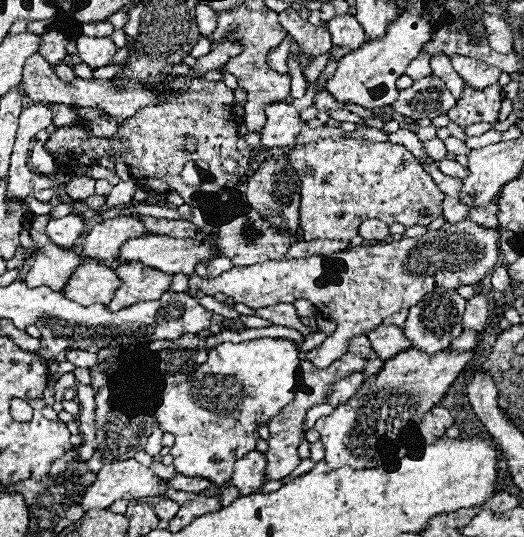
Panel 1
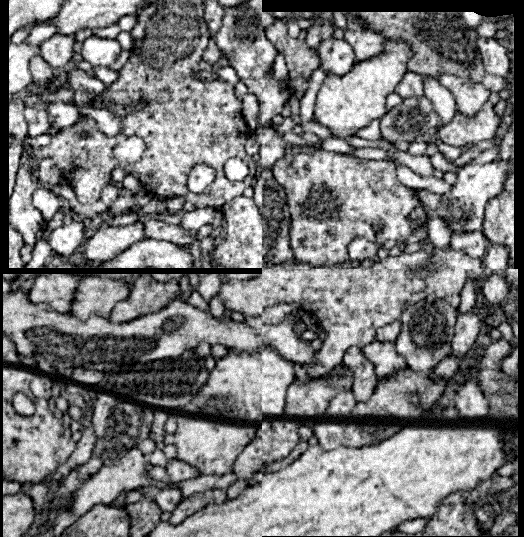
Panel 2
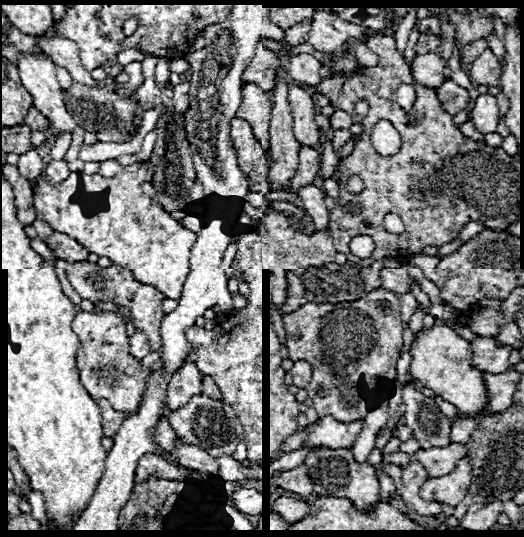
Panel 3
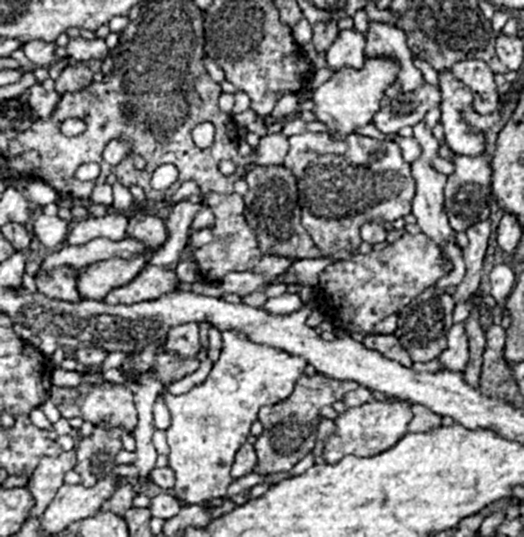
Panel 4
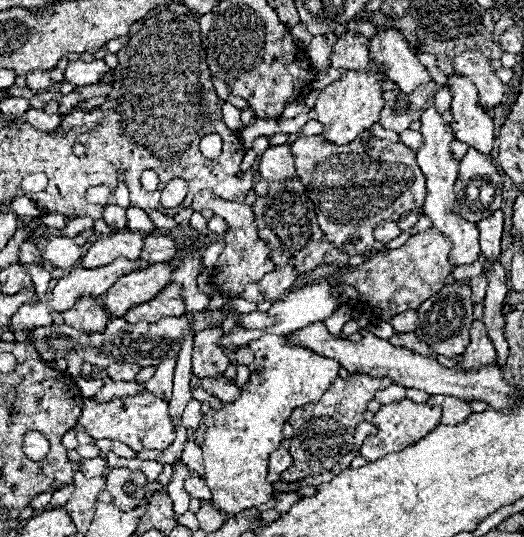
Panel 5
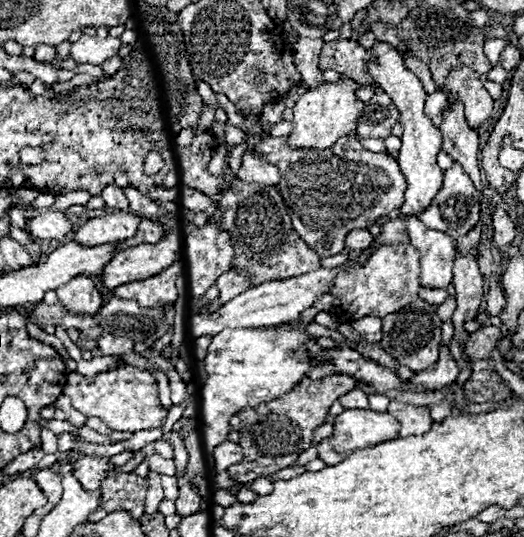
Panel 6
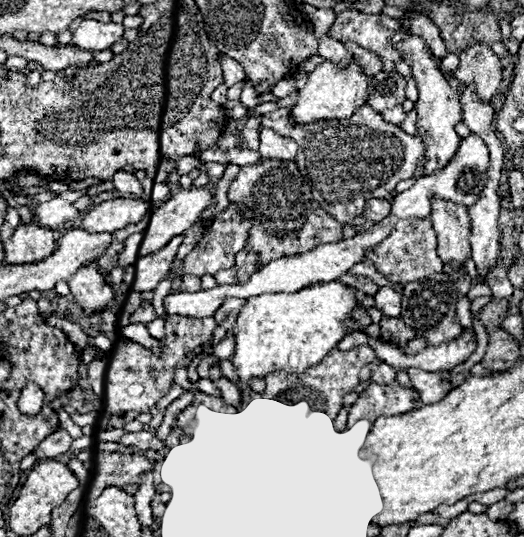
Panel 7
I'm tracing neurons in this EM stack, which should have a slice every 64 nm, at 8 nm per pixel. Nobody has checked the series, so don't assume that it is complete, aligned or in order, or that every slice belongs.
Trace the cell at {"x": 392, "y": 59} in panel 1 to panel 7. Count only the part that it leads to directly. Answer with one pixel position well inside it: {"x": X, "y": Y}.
{"x": 332, "y": 94}

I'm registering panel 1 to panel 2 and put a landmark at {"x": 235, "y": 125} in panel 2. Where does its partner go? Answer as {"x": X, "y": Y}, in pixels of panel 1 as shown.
{"x": 227, "y": 121}

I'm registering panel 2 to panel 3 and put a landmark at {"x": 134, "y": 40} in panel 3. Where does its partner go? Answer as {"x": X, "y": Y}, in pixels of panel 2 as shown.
{"x": 39, "y": 401}

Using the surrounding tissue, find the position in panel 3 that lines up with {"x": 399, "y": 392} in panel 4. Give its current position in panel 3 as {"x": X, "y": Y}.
{"x": 141, "y": 392}

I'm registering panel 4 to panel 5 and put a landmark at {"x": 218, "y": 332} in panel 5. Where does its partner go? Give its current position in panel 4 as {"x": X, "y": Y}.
{"x": 193, "y": 321}

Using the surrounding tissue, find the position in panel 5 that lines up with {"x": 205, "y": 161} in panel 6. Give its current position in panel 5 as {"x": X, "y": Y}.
{"x": 230, "y": 168}

